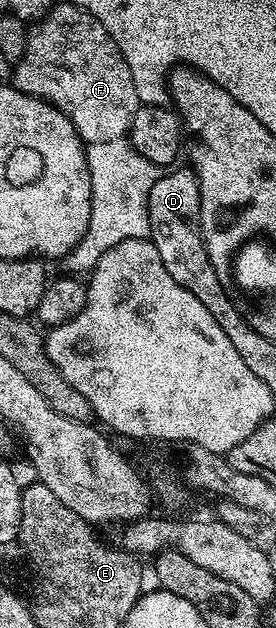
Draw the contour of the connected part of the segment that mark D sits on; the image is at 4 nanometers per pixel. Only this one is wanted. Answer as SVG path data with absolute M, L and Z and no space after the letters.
M191 168L164 171L158 179L149 195L149 219L150 219L150 239L154 247L158 247L158 255L162 255L162 263L166 263L166 271L174 275L174 281L186 287L199 301L210 315L226 331L226 339L234 343L234 351L242 355L244 362L248 361L248 353L254 353L254 337L258 339L260 333L256 330L251 320L236 310L234 302L228 298L225 282L218 279L210 259L206 255L204 246L204 236L198 231L193 231L199 226L200 219L200 184L195 172Z

